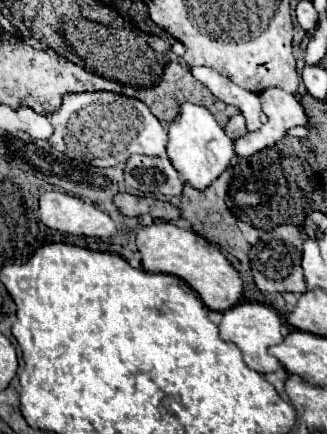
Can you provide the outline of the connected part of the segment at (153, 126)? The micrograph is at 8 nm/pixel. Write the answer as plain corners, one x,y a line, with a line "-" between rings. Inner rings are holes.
112,91
66,93
62,105
50,113
54,133
48,143
70,159
84,161
94,167
114,167
126,163
130,155
166,155
168,135
162,123
150,113
144,101

